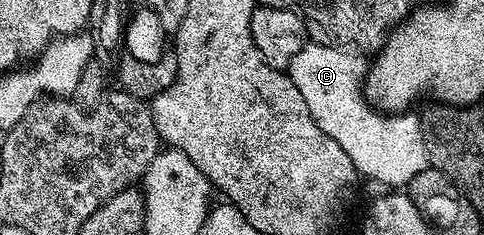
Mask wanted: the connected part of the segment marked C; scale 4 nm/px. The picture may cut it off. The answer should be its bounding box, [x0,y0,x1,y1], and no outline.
[289,42,429,189]

